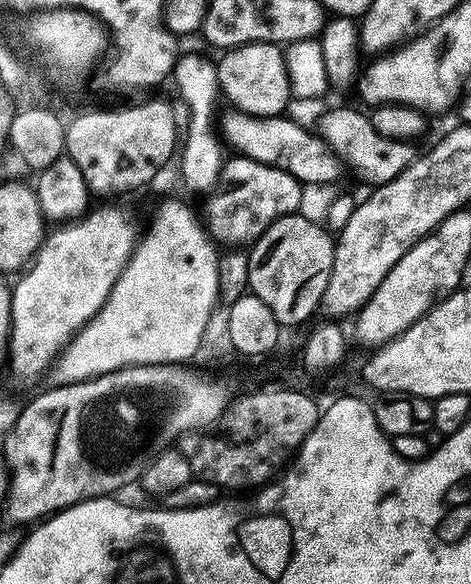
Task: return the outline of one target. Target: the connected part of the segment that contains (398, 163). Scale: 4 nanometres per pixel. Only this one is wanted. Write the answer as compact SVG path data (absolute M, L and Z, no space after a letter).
M335 107L332 111L325 112L319 119L317 131L344 164L364 171L375 185L393 181L417 158L414 142L381 137L381 133L373 129L370 118L366 114L362 115L361 112L354 111L351 107Z

